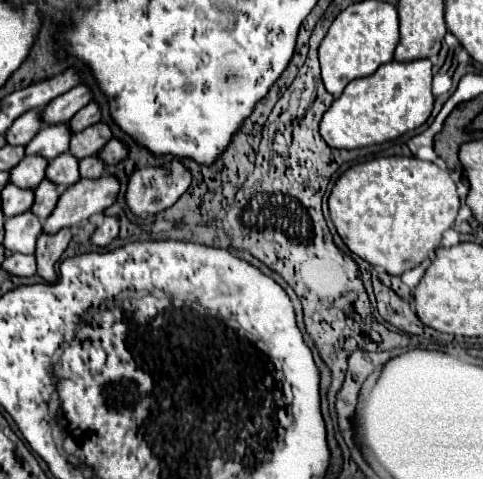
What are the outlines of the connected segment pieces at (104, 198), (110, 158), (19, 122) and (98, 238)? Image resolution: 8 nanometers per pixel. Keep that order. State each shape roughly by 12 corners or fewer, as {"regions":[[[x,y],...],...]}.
{"regions":[[[114,176],[68,186],[44,222],[44,232],[78,226],[110,208]],[[108,140],[98,152],[106,166],[118,164],[128,154],[120,140]],[[38,110],[16,118],[6,130],[10,146],[24,146],[42,126]],[[104,218],[90,242],[104,248],[118,236],[118,220]]]}

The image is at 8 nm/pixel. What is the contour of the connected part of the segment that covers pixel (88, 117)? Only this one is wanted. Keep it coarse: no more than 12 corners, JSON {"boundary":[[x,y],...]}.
{"boundary":[[92,102],[72,116],[70,132],[76,134],[100,122],[100,108]]}

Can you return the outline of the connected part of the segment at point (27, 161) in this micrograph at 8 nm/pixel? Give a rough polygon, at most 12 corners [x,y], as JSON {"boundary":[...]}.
{"boundary":[[26,156],[10,168],[8,182],[36,188],[48,160]]}

